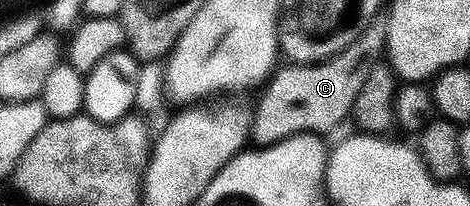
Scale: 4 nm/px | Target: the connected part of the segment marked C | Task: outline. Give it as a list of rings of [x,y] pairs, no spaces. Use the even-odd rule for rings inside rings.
[[[385,17],[370,19],[368,27],[331,59],[323,59],[319,63],[290,62],[285,65],[289,67],[278,66],[264,84],[260,92],[261,100],[252,110],[252,142],[270,147],[290,135],[326,133],[332,127],[339,126],[344,119],[348,120],[355,97],[359,97],[359,89],[363,89],[363,81],[367,81],[367,73],[382,62],[388,24]]]

